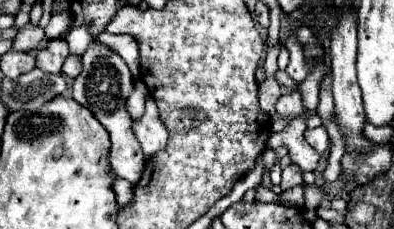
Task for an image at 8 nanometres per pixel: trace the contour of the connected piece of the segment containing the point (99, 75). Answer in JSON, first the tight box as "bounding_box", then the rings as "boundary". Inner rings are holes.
{"bounding_box":[73,42,145,184],"boundary":[[[91,42],[89,50],[83,54],[83,72],[73,82],[73,98],[81,106],[89,108],[93,112],[93,116],[101,122],[101,126],[109,132],[111,172],[115,176],[125,178],[131,184],[135,184],[141,178],[141,172],[145,168],[145,156],[141,152],[137,138],[131,132],[133,120],[129,118],[129,114],[125,110],[125,100],[131,94],[131,90],[133,90],[133,82],[131,82],[131,72],[127,68],[127,64],[113,50],[109,50],[105,44]]]}

